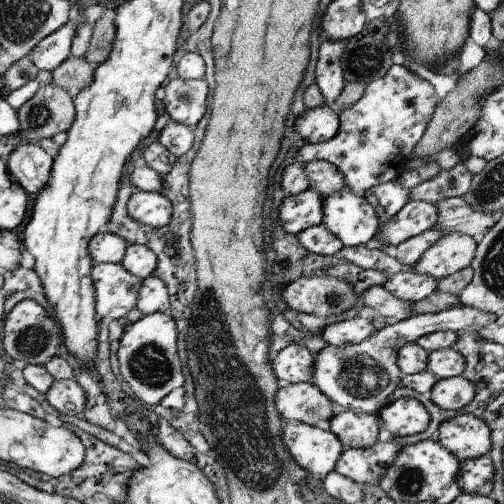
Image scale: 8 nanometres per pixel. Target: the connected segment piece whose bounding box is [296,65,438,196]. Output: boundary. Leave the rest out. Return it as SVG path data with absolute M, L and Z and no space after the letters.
M392 65L384 76L381 78L369 82L365 86L362 98L358 99L352 106L349 106L346 110L338 113L340 126L338 132L330 139L321 143L306 143L303 147L300 147L296 153L296 162L310 163L311 160L328 161L337 166L340 172L344 175L345 186L357 195L364 196L367 190L374 188L375 186L387 183L392 180L394 175L401 174L406 170L408 160L411 158L413 148L417 145L417 142L422 138L423 132L427 129L428 123L432 120L433 112L437 107L436 98L434 97L434 87L426 79L422 79L416 73L413 73L409 68L404 65Z

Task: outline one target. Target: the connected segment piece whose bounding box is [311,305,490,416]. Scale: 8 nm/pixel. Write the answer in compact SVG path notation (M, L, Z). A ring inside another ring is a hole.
M452 307L435 313L412 315L395 324L388 325L357 345L343 347L326 345L315 356L311 381L322 394L332 402L338 402L346 410L364 411L378 415L378 411L386 404L387 398L399 387L402 372L397 365L397 352L406 343L416 342L418 338L436 331L452 331L458 334L468 328L474 330L486 327L490 322L490 314L477 308Z

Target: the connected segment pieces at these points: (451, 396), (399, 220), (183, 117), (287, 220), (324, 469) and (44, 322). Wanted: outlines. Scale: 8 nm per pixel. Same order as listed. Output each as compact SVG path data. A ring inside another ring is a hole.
M463 375L437 379L431 399L444 410L462 410L476 394L474 383Z
M408 201L392 218L389 218L387 223L381 226L381 229L377 230L373 238L387 246L384 253L392 253L393 249L401 242L432 229L436 224L437 218L438 211L435 204L424 201Z
M176 78L165 87L164 108L172 121L194 128L208 110L204 80Z
M310 188L284 198L280 204L280 222L284 230L297 235L304 229L322 223L323 200L321 194Z
M286 423L282 433L282 442L288 448L296 464L307 470L318 480L332 470L342 451L342 443L335 434L315 425L306 423Z
M34 299L17 302L4 318L4 350L16 360L22 360L26 365L44 365L54 355L59 354L59 347L64 339L61 326L57 321L46 315L40 304Z

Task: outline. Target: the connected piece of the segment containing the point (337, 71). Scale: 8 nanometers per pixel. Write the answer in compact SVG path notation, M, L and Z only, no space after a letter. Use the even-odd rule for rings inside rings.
M323 41L319 46L319 55L315 66L315 83L319 86L326 105L331 106L340 96L344 85L344 76L340 60L344 52L344 41Z

